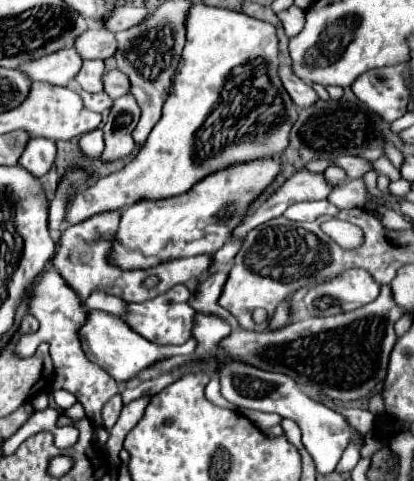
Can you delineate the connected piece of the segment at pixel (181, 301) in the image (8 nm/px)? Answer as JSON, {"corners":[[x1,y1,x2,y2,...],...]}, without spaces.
{"corners":[[177,284,169,292,155,296,153,300,145,302,127,302,127,314,123,316,125,324,133,328,133,332,141,334,149,342,155,344,185,344,191,338,193,328,193,314,195,310,189,306,189,294,183,292,183,286]]}

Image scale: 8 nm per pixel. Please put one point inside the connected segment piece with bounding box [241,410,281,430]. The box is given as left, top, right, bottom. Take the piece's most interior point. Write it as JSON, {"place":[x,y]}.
{"place":[263,421]}

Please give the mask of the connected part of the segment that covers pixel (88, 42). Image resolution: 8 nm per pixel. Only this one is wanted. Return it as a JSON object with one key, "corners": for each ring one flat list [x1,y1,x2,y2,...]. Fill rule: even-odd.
{"corners":[[91,28,77,38,75,48,85,60,107,60,113,58,113,52,117,52,117,40,115,34,107,28]]}

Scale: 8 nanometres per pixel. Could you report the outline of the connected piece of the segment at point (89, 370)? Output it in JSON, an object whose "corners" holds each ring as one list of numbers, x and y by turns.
{"corners":[[45,270,43,276,39,278,39,284,35,286,33,300,31,300,31,314,39,320,41,328,35,334,39,342,49,342,51,344,51,358,55,364,55,380,53,380,53,390,69,390,73,392,79,402,85,408,87,418,95,422,95,426,103,426,101,420,101,408,103,404,119,394,119,384,97,364,89,362,79,340,79,330,87,320,87,310,83,308,83,300,71,292,67,282,61,278,59,272,55,270]]}

